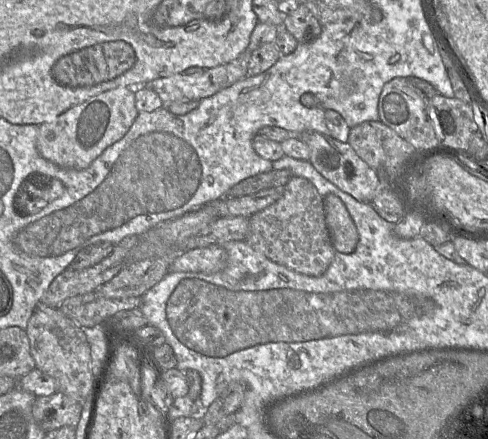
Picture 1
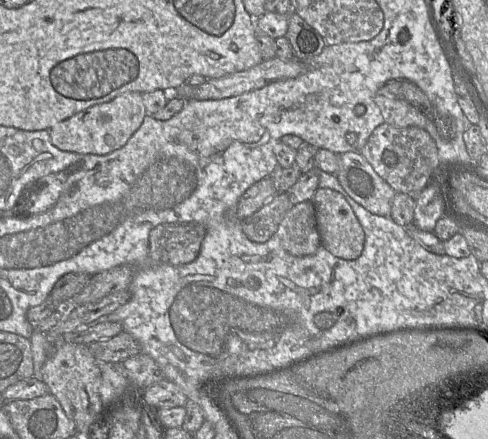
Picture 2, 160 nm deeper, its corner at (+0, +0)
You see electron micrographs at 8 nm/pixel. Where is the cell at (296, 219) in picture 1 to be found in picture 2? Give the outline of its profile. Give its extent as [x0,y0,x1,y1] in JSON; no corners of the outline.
[276,201,321,256]

